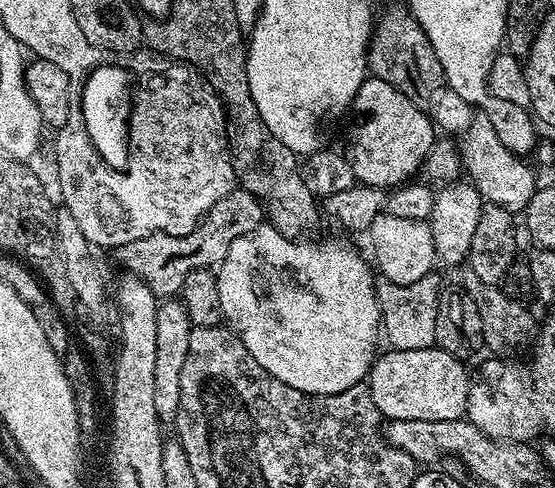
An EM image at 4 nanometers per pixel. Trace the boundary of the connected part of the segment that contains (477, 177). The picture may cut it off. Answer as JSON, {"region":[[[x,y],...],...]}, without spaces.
{"region":[[[482,111],[476,112],[469,127],[457,137],[459,159],[466,176],[488,205],[503,207],[505,211],[519,215],[524,212],[533,199],[537,188],[535,173],[526,165],[522,156],[510,153],[497,139],[497,131],[493,131],[493,123]]]}

